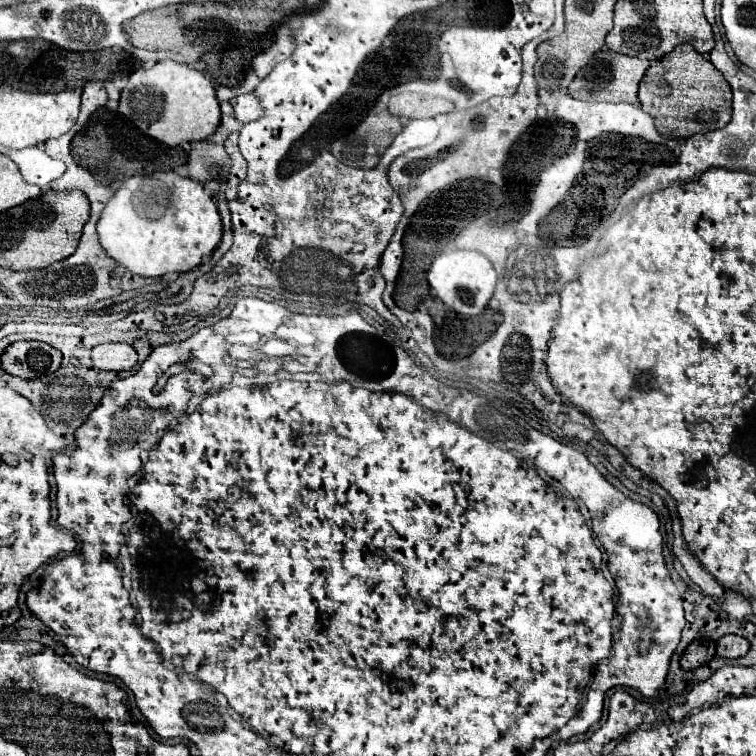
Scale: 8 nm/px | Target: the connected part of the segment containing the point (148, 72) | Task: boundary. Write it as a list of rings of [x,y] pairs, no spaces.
[[[161,60],[151,68],[139,68],[133,72],[121,92],[119,114],[129,118],[141,132],[167,146],[207,140],[221,122],[219,100],[211,78],[173,60]]]

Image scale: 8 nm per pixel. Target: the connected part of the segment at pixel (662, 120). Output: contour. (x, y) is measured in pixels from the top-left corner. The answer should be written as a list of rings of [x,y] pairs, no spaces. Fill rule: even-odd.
[[[679,44],[671,54],[649,66],[639,84],[639,100],[641,108],[655,118],[655,126],[665,138],[677,140],[713,132],[731,120],[731,86],[691,44]],[[725,86],[727,90],[723,90]]]

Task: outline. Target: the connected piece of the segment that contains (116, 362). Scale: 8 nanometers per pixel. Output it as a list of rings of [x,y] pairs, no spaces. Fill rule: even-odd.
[[[101,344],[91,350],[91,362],[99,370],[131,370],[137,362],[137,352],[129,344]]]

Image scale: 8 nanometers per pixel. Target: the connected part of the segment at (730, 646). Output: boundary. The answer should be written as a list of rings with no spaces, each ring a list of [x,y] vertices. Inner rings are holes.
[[[723,636],[717,640],[717,656],[741,658],[749,650],[749,642],[741,636]]]

